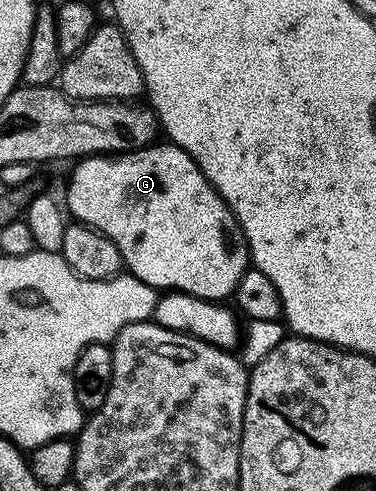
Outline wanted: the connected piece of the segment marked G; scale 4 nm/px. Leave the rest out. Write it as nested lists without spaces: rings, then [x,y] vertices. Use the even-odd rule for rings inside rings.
[[[153,143],[135,152],[81,159],[68,180],[67,215],[114,242],[121,252],[123,267],[151,288],[188,292],[204,300],[223,301],[223,296],[231,297],[235,293],[242,274],[250,266],[240,223],[229,210],[228,203],[202,174],[194,158],[174,143],[163,143]]]

